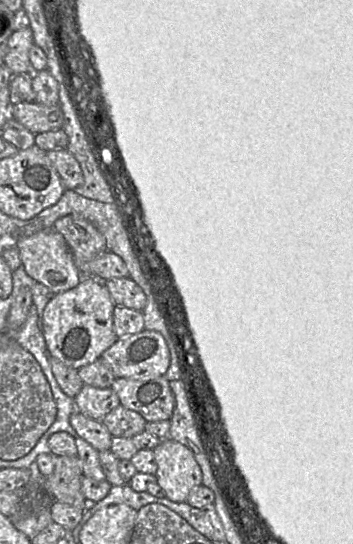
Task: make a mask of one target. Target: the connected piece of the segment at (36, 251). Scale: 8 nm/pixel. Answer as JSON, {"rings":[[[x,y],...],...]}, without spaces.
{"rings":[[[53,228],[23,238],[16,245],[22,266],[29,277],[46,286],[54,295],[76,287],[82,279],[64,237]]]}

